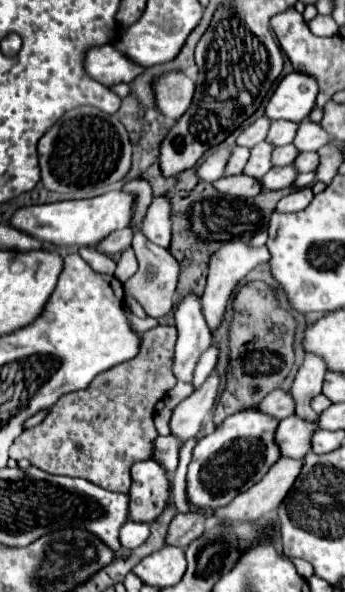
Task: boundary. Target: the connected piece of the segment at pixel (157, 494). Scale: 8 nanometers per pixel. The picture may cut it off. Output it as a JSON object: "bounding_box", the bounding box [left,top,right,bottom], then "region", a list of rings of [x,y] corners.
{"bounding_box":[130,460,170,522],"region":[[[156,460],[136,462],[130,470],[130,476],[130,520],[152,522],[166,508],[170,478]]]}

